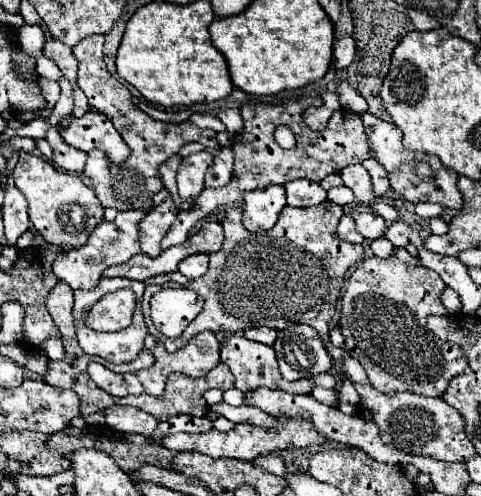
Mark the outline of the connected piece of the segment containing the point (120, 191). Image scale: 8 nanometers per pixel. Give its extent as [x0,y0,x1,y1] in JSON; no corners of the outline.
[71,34,221,212]

